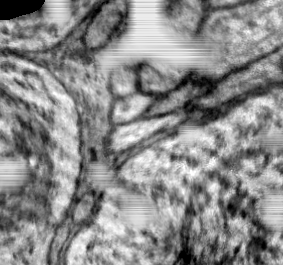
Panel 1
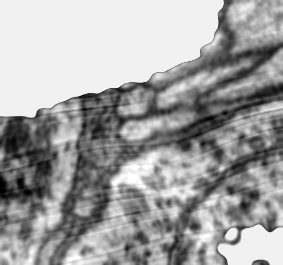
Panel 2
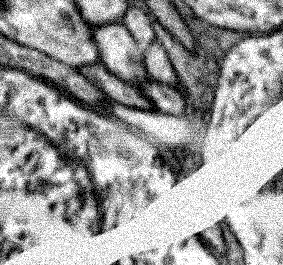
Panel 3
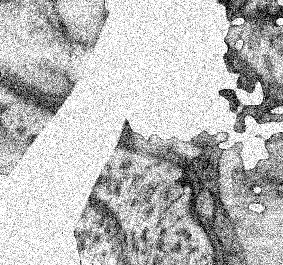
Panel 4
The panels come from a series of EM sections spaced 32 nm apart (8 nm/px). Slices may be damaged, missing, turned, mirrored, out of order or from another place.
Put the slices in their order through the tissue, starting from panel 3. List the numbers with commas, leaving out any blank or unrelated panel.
3, 4, 1, 2

